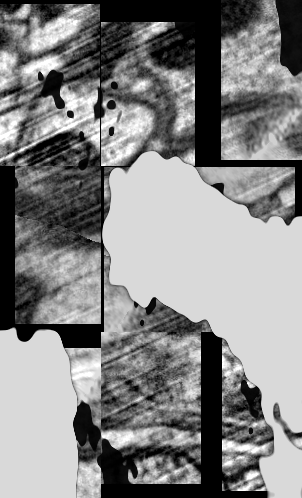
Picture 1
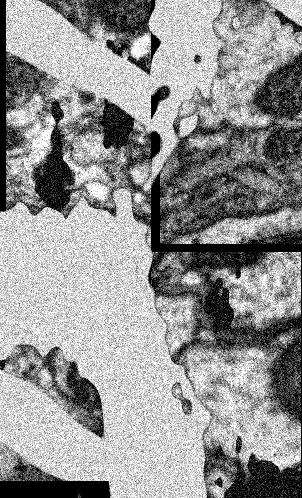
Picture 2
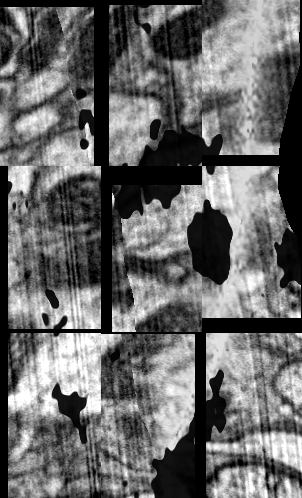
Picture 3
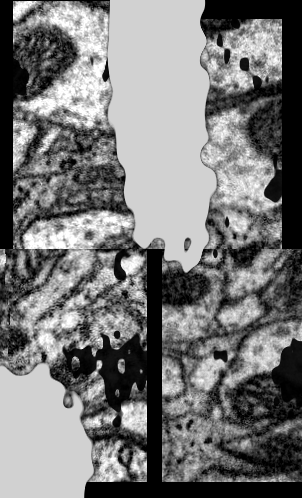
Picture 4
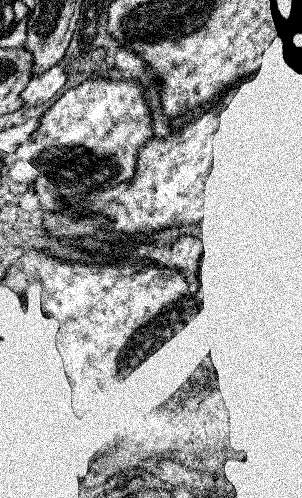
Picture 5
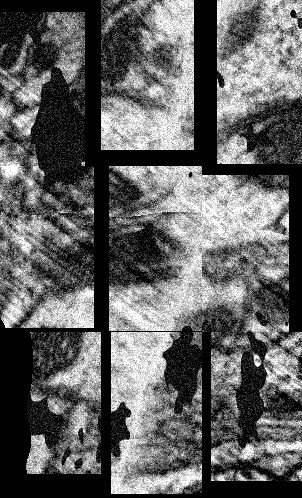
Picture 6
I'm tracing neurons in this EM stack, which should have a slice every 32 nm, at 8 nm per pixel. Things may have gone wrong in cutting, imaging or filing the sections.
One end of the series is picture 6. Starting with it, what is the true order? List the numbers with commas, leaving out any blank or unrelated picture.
6, 1, 3, 4, 5, 2

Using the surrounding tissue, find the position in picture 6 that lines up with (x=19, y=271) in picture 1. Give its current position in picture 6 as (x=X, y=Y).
(x=41, y=323)

